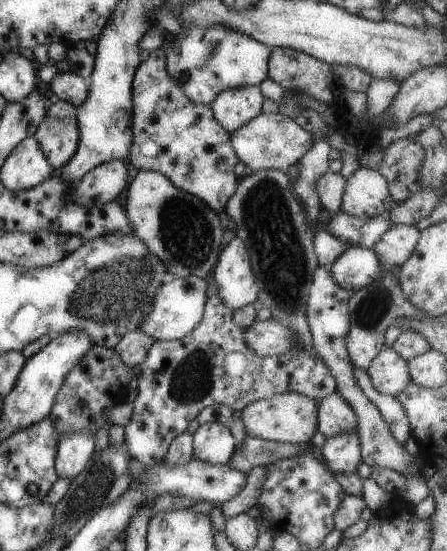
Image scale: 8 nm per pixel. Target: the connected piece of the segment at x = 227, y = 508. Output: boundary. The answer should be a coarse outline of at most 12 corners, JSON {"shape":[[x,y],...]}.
{"shape":[[264,466],[246,474],[235,497],[216,506],[224,519],[246,512],[260,495]]}

